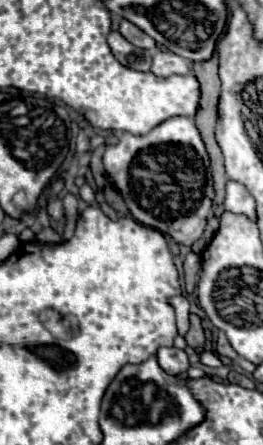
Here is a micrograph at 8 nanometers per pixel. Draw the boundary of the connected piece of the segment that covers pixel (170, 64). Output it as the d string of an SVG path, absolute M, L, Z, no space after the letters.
M156 52L150 68L156 76L174 76L174 74L190 74L190 62L172 52Z

